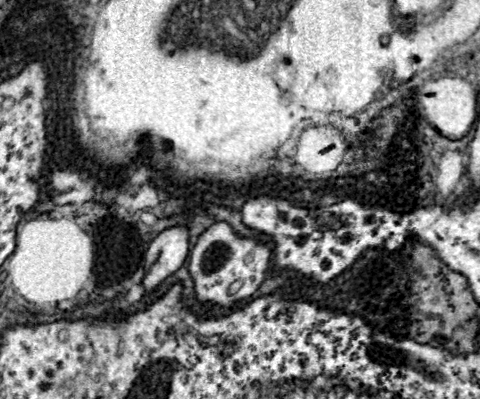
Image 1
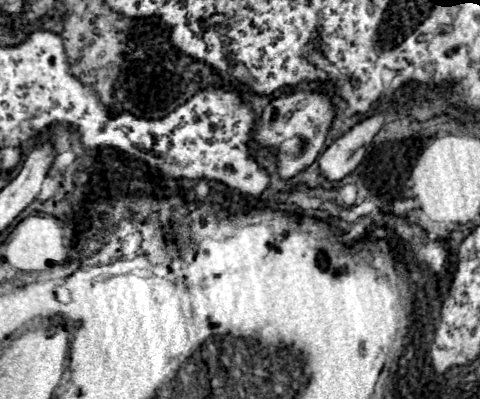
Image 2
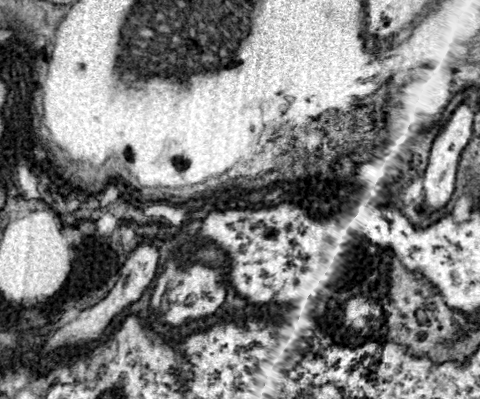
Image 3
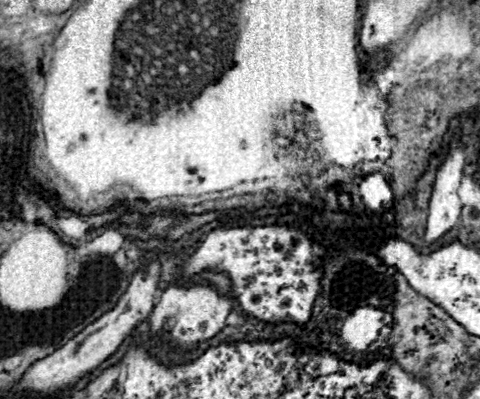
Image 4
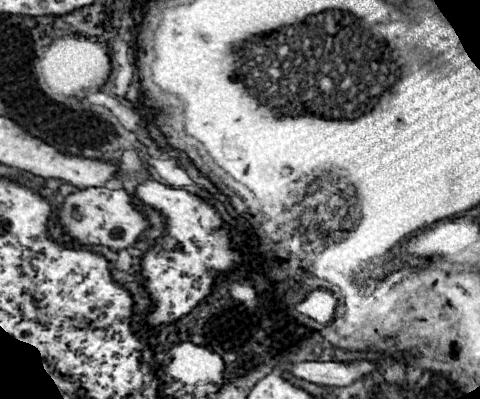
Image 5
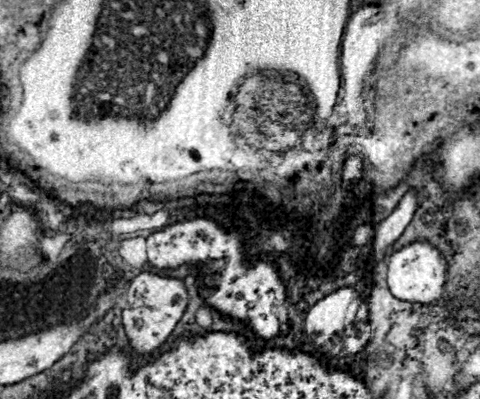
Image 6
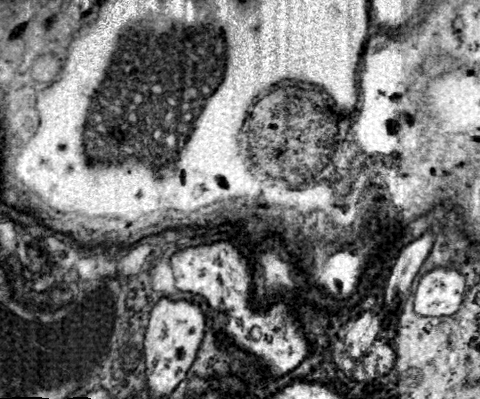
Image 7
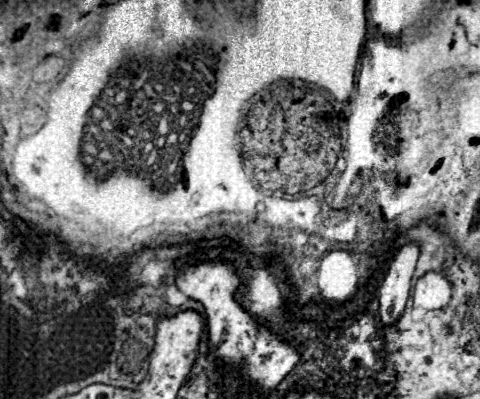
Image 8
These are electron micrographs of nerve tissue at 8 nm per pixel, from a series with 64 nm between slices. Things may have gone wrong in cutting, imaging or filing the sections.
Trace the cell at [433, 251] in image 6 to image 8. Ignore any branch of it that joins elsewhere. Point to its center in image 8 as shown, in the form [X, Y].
[432, 293]

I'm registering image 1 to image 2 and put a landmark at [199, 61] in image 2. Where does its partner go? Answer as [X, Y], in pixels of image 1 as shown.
[330, 318]

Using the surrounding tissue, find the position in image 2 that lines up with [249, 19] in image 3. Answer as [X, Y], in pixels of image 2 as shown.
[185, 371]

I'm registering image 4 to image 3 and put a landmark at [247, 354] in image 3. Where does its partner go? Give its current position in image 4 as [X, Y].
[263, 361]

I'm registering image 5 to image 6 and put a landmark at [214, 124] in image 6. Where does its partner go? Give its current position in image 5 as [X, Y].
[281, 169]

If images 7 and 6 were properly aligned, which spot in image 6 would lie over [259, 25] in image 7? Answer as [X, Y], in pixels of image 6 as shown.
[242, 5]

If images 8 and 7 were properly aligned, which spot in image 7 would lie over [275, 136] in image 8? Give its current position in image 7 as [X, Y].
[276, 130]

